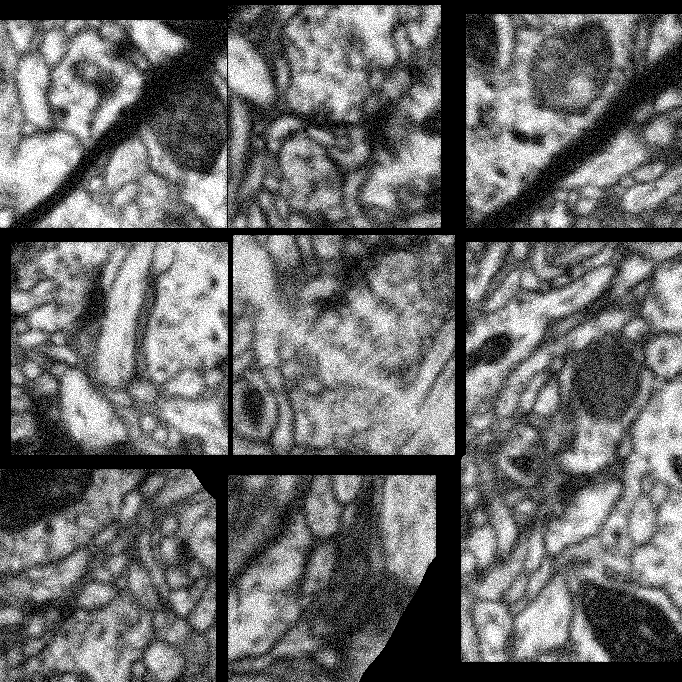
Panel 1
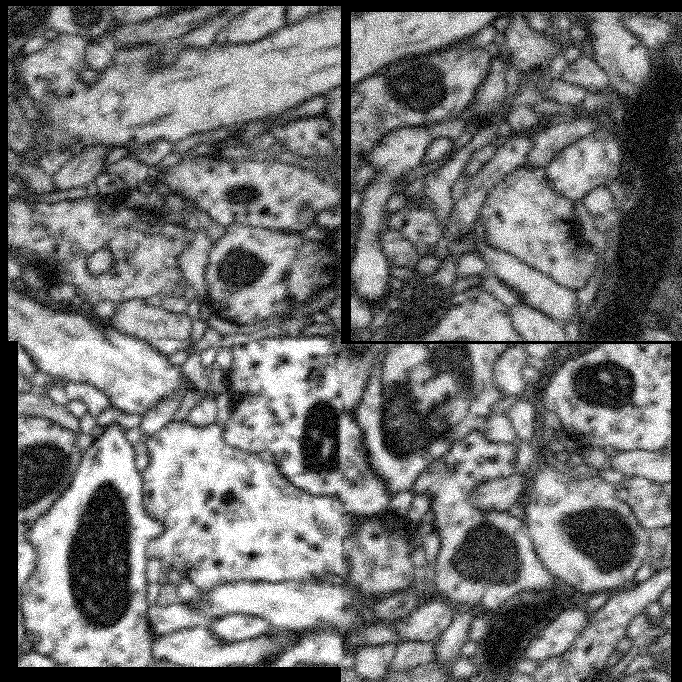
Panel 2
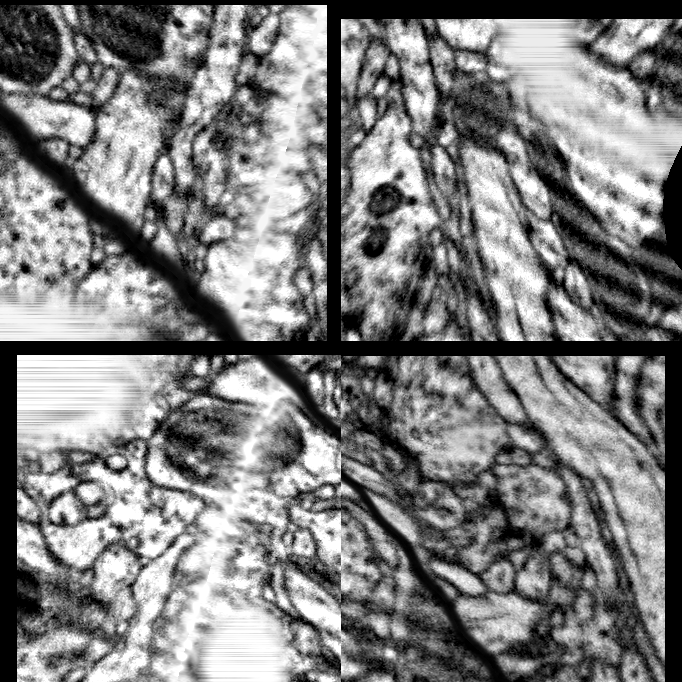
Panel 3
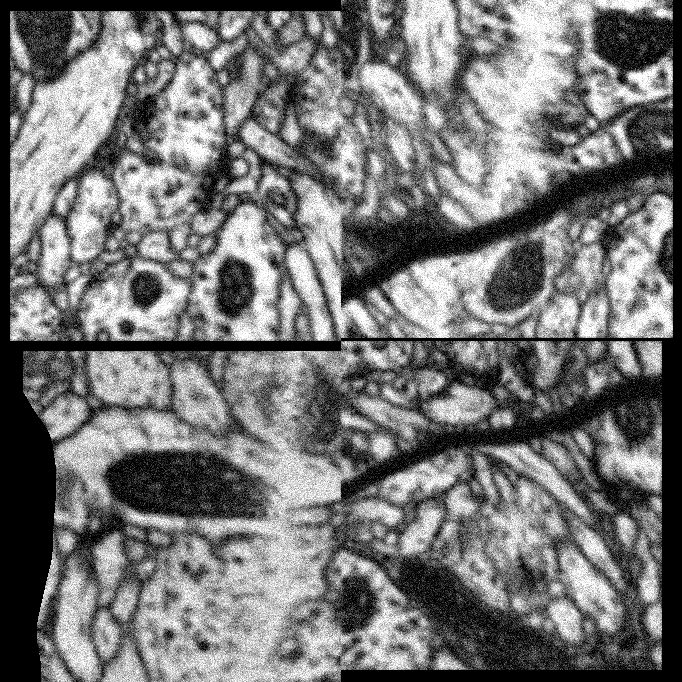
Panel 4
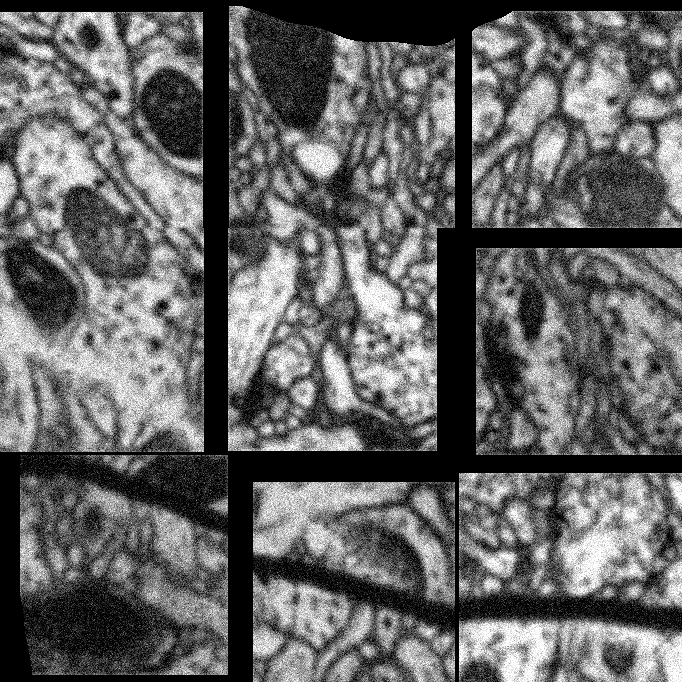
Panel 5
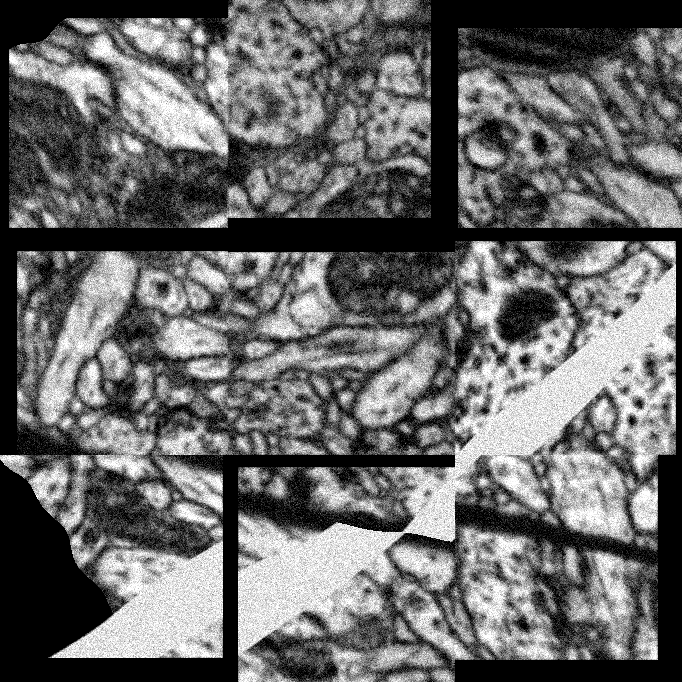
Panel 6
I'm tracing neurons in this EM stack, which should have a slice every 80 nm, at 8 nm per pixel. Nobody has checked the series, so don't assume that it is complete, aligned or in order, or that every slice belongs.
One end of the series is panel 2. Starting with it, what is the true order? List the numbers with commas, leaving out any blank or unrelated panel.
2, 4, 6, 3, 1, 5

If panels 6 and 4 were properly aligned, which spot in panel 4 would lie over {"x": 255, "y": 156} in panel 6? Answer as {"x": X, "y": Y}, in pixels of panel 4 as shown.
{"x": 397, "y": 570}

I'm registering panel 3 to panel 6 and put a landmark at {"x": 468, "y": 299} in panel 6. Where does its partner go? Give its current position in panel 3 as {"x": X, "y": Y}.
{"x": 191, "y": 374}

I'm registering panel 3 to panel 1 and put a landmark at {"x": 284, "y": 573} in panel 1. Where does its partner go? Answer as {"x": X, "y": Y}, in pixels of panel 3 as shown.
{"x": 565, "y": 300}

